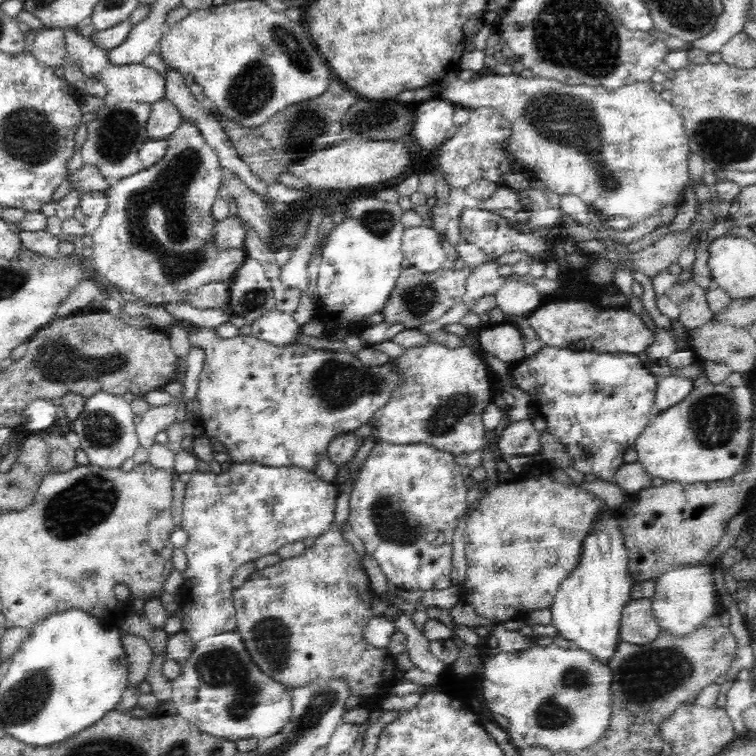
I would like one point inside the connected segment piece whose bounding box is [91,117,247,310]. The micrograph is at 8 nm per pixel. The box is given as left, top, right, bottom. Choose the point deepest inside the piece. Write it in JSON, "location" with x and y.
{"location":[155,240]}

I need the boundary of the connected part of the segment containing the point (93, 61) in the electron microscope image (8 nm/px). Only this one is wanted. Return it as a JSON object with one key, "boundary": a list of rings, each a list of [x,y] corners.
{"boundary":[[[78,26],[62,27],[62,32],[70,61],[79,65],[86,78],[99,78],[100,72],[110,65],[106,47],[99,46],[91,36],[82,35]]]}

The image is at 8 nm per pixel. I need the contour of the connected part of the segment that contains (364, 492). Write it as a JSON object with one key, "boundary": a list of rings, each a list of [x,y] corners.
{"boundary":[[[376,442],[353,484],[349,499],[349,523],[353,532],[364,543],[365,552],[372,556],[381,566],[382,572],[385,573],[386,578],[389,580],[389,584],[394,584],[398,589],[421,590],[422,592],[426,592],[426,590],[444,590],[452,586],[452,578],[450,577],[450,574],[452,574],[452,536],[454,536],[460,517],[468,506],[466,504],[466,491],[468,490],[466,477],[466,470],[455,461],[455,455],[450,454],[448,451],[438,450],[434,446],[420,443],[401,445],[400,443]]]}

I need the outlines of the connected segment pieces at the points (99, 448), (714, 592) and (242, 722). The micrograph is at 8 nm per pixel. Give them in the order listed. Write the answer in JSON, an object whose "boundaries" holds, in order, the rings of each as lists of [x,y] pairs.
{"boundaries":[[[[100,391],[87,398],[83,413],[72,422],[70,430],[79,437],[80,448],[87,453],[90,465],[120,469],[122,463],[127,458],[132,458],[140,445],[135,431],[134,417],[135,413],[127,397]]],[[[700,563],[699,565],[678,565],[672,570],[665,572],[655,580],[655,593],[651,596],[652,613],[660,625],[661,630],[672,633],[677,637],[683,637],[694,632],[700,625],[704,624],[707,618],[716,615],[718,612],[718,590],[712,575],[714,564]]],[[[224,631],[198,640],[193,652],[182,665],[180,676],[172,681],[172,702],[176,712],[198,730],[229,741],[256,738],[259,741],[278,734],[291,720],[292,697],[289,686],[265,672],[251,657],[243,636],[236,631]]]]}

